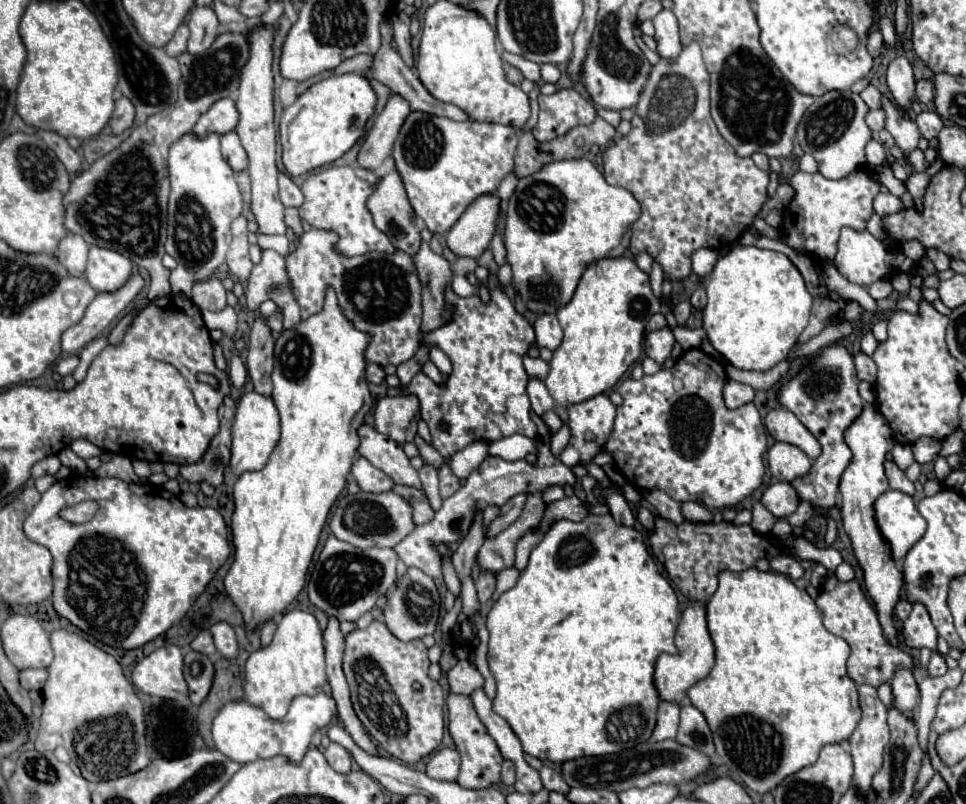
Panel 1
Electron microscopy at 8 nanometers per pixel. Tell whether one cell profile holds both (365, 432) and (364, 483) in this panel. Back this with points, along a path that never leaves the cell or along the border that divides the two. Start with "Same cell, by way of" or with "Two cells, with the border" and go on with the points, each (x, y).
Two cells, with the border (358, 455), (368, 459), (374, 467), (381, 469), (390, 479), (394, 480), (395, 484)

